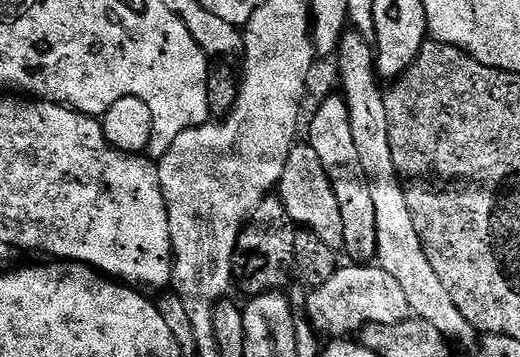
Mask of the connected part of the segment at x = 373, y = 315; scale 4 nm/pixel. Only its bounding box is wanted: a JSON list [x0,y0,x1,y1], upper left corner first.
[304,264,410,338]

